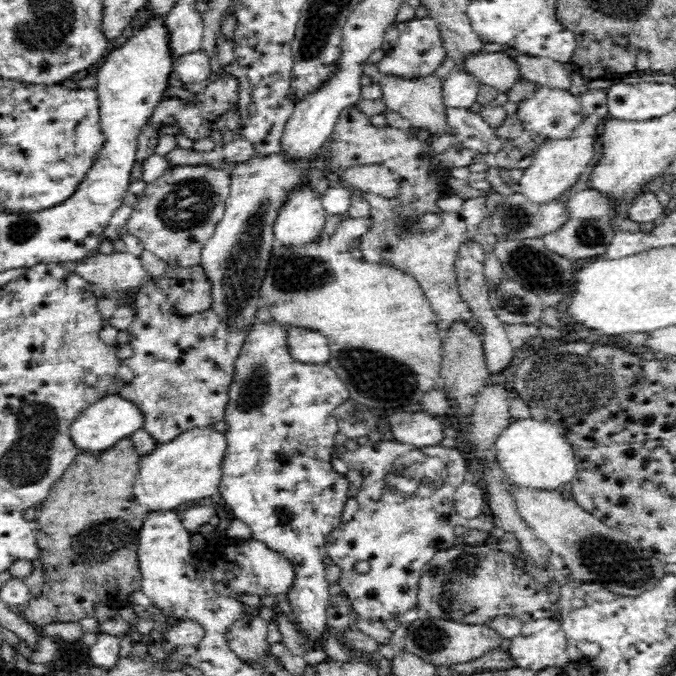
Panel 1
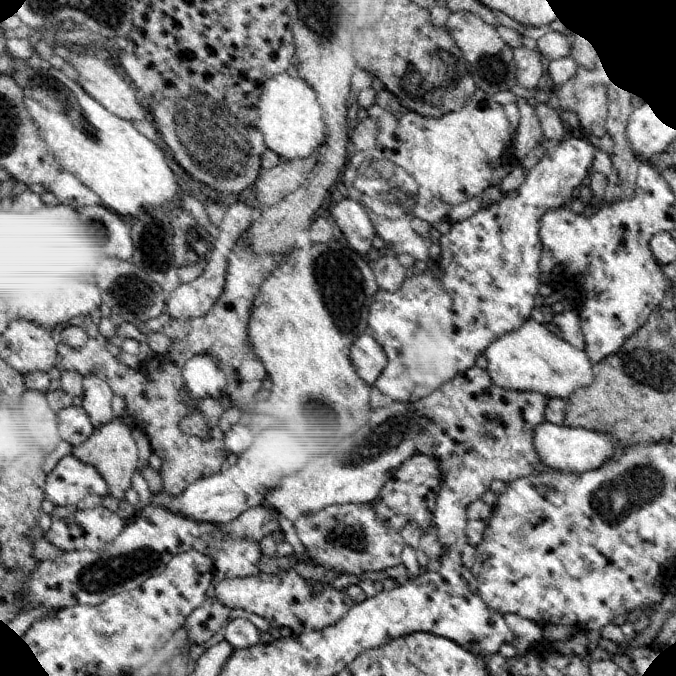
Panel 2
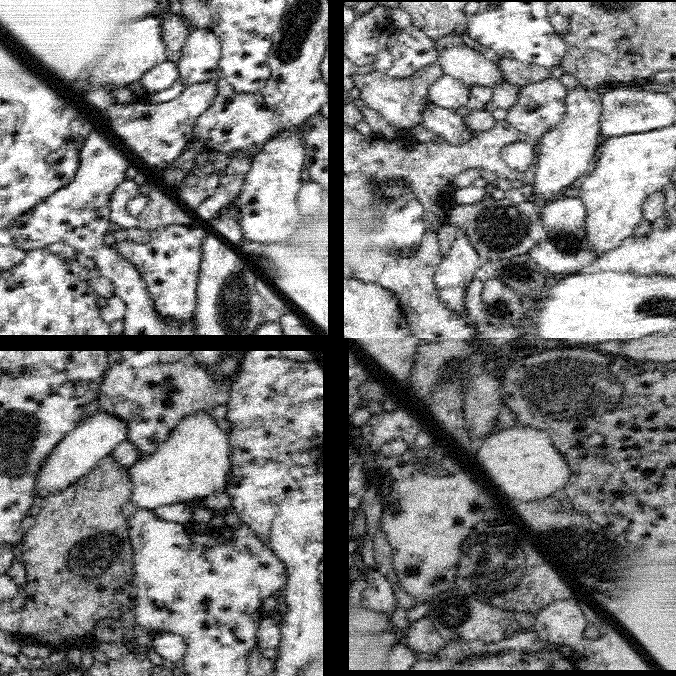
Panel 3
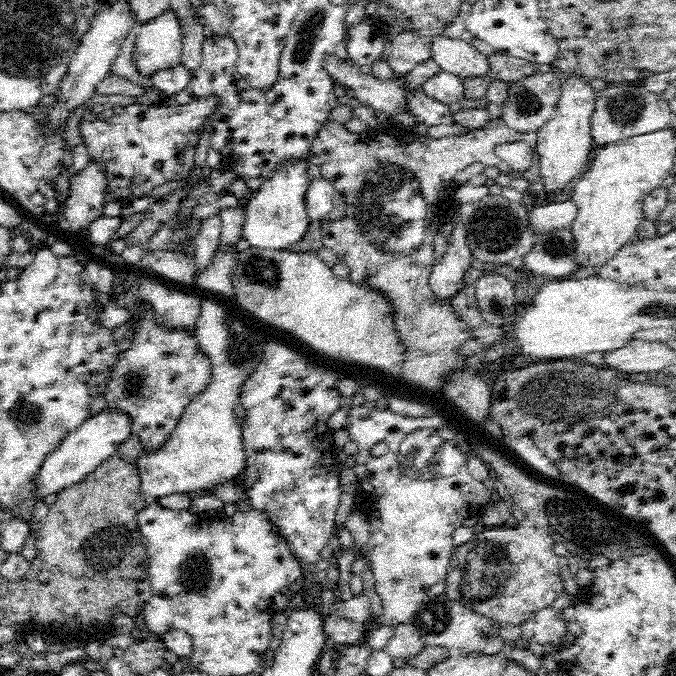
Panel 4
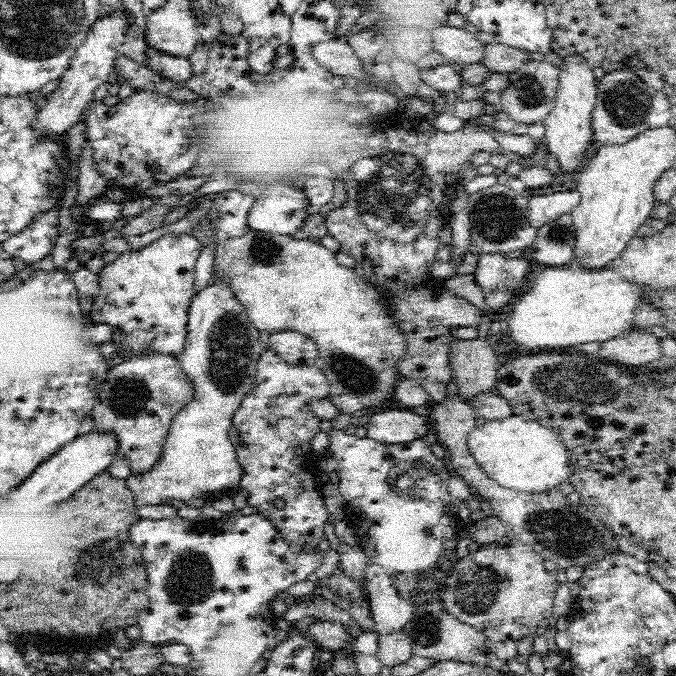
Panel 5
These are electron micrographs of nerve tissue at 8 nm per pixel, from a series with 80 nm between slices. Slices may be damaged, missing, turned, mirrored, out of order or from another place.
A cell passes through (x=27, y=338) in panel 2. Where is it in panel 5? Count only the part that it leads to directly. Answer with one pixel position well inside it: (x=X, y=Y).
(x=531, y=92)

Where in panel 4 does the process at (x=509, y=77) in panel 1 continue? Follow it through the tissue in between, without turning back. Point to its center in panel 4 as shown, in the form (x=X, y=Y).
(x=459, y=57)

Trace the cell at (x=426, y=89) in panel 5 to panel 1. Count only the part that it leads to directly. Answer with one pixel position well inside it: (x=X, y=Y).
(x=471, y=130)

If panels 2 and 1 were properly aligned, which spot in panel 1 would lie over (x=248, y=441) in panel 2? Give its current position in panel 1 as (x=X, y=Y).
(x=325, y=202)

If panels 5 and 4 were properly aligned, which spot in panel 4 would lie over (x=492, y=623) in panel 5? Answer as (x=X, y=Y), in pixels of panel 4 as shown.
(x=501, y=609)

